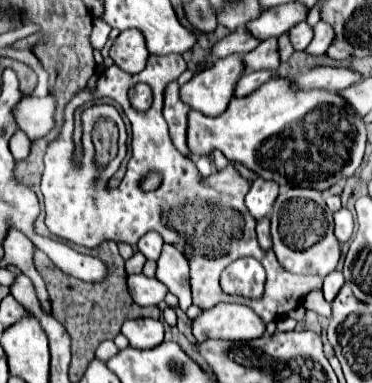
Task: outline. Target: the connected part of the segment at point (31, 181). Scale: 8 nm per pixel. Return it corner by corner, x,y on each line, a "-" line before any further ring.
53,130
49,136
33,142
33,148
31,148
29,158
23,160
23,162
17,162
17,180
23,182
25,186
33,188
37,194
39,194
39,182
41,182
41,174
43,174
43,156
45,156
47,144
53,142
53,138
57,134
59,132

